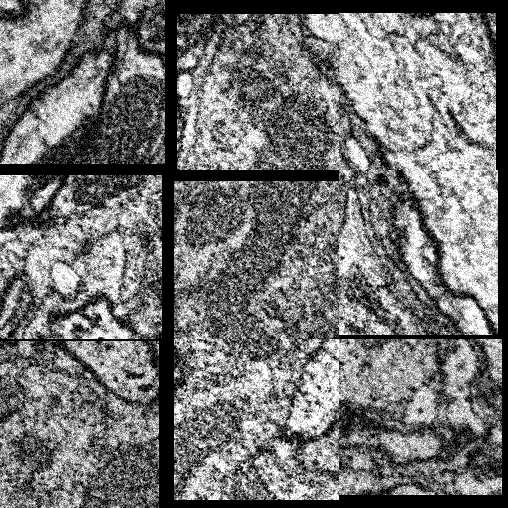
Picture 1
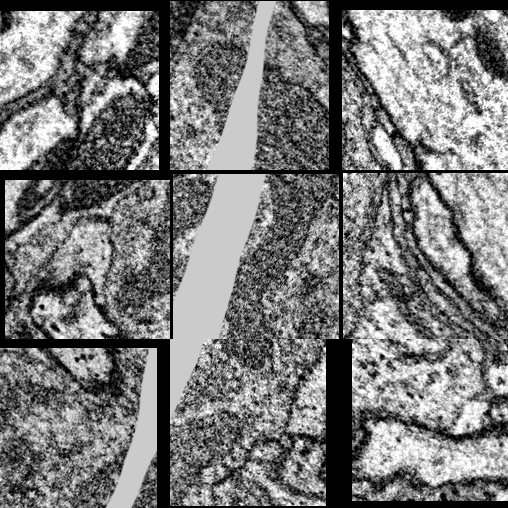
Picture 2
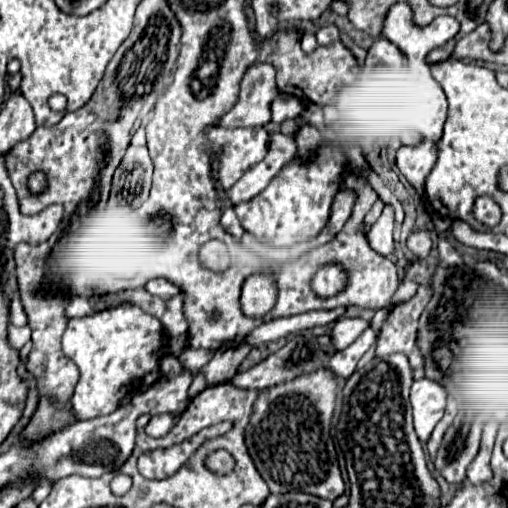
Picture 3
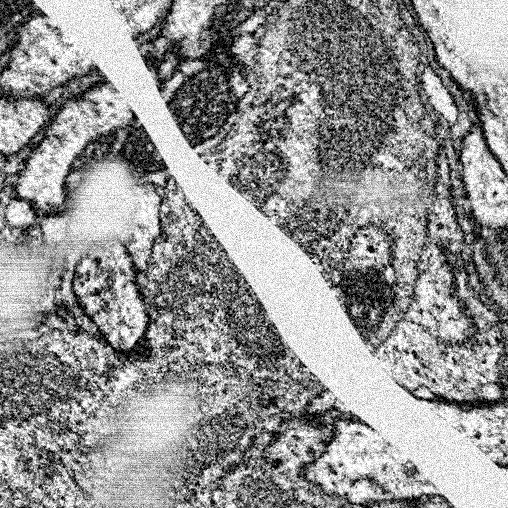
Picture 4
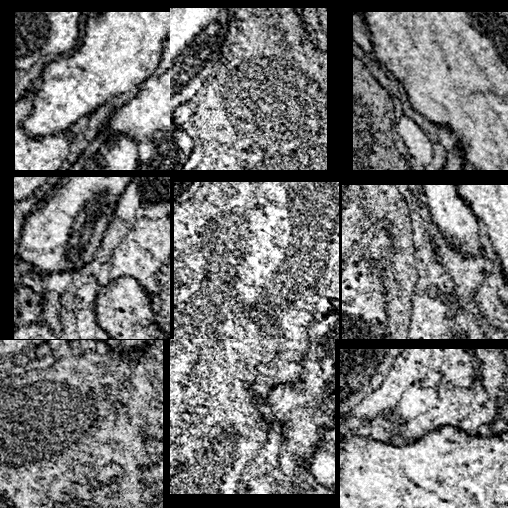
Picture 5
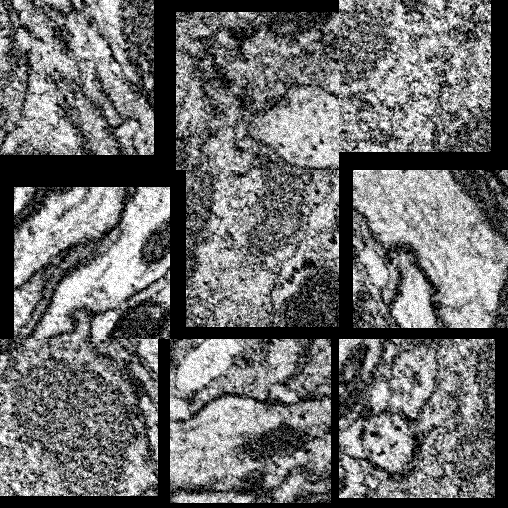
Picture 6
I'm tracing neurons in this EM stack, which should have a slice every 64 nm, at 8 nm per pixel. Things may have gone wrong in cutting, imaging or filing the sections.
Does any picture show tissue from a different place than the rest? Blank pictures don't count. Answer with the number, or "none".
3

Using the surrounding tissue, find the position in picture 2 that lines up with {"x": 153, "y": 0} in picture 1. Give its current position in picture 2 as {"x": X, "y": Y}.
{"x": 143, "y": 15}

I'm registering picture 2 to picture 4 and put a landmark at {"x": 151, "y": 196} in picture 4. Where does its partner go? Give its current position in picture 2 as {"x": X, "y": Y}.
{"x": 98, "y": 217}

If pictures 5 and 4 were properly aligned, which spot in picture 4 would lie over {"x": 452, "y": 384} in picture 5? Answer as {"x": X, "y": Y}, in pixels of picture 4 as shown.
{"x": 459, "y": 347}

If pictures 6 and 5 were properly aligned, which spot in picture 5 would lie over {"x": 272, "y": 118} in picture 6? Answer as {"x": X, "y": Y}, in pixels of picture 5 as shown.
{"x": 303, "y": 445}

